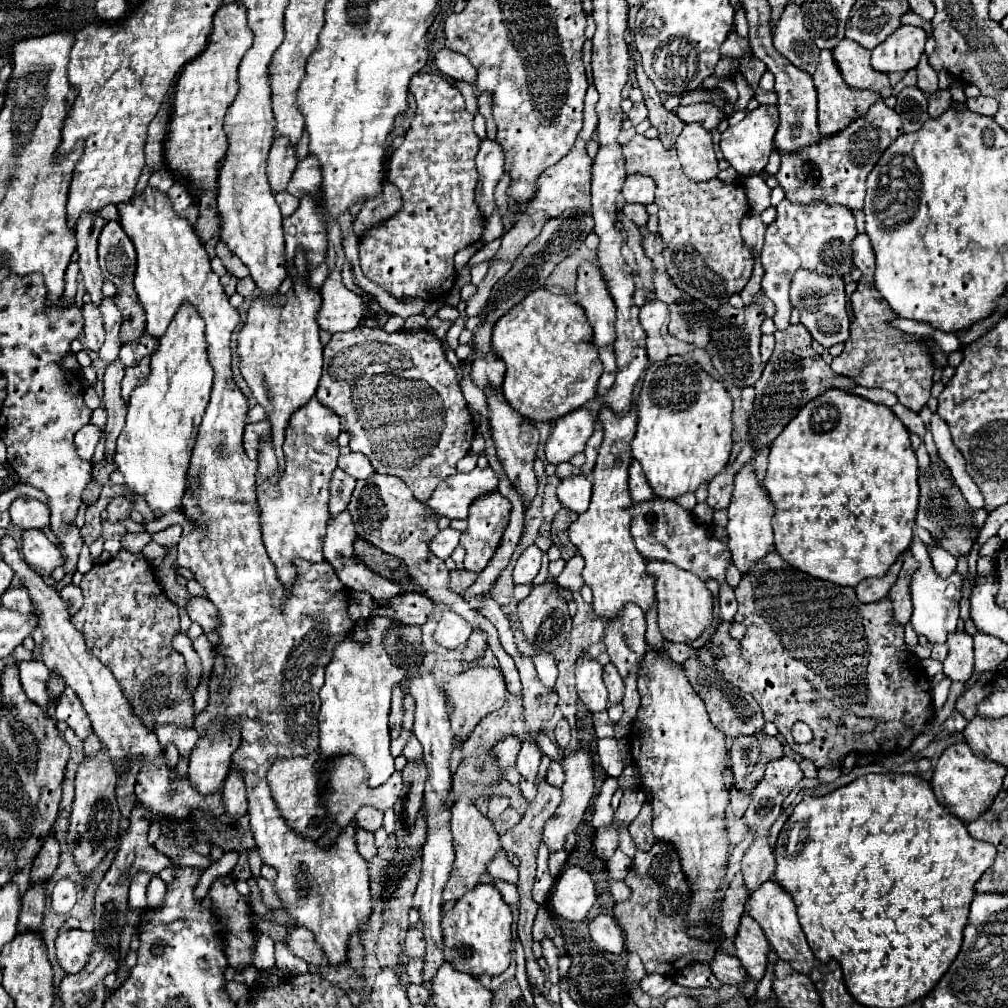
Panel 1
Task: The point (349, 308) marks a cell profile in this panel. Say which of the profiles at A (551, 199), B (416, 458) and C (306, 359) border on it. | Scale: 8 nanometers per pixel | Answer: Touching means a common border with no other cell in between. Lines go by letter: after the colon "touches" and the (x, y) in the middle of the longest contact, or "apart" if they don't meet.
A: apart
B: touches (347, 330)
C: touches (318, 310)

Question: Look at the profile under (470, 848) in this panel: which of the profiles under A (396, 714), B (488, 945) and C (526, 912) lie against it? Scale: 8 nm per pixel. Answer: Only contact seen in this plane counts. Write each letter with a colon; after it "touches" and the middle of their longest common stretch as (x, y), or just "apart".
A: apart
B: touches (467, 892)
C: touches (500, 842)

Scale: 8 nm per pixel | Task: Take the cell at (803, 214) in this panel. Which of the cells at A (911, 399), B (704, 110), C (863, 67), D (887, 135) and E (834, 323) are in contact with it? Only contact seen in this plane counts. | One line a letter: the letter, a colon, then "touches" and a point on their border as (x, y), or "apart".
A: touches (852, 252)
B: apart
C: apart
D: touches (818, 204)
E: touches (810, 273)

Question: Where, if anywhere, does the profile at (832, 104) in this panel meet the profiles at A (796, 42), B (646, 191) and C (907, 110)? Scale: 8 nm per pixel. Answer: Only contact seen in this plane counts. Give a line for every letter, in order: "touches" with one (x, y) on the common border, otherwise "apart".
A: touches (817, 63)
B: apart
C: apart

